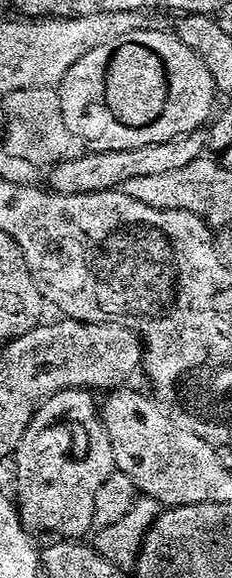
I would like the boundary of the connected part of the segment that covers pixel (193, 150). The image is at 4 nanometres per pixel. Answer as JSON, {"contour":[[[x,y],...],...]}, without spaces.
{"contour":[[[204,132],[186,133],[162,145],[139,147],[135,151],[111,151],[110,153],[86,152],[85,157],[77,157],[74,161],[62,160],[52,170],[48,184],[56,192],[66,195],[80,193],[111,193],[120,190],[129,179],[146,178],[147,175],[169,174],[174,170],[182,170],[195,160],[204,158],[207,153],[207,137]]]}

